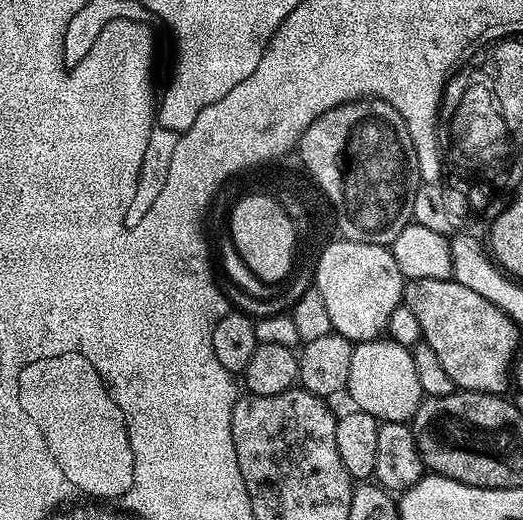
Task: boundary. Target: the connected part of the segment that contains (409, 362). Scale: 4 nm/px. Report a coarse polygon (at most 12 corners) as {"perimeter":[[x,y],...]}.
{"perimeter":[[385,336],[352,352],[345,393],[379,423],[424,400],[411,347]]}

